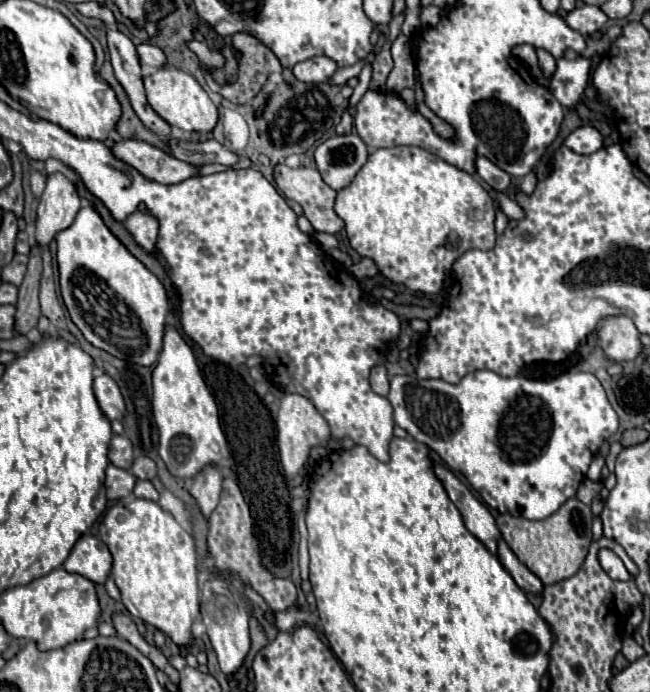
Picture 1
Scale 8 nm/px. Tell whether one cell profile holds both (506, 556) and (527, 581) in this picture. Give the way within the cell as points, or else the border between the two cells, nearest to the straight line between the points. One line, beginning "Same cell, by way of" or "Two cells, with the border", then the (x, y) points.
Same cell, by way of (527, 579)

